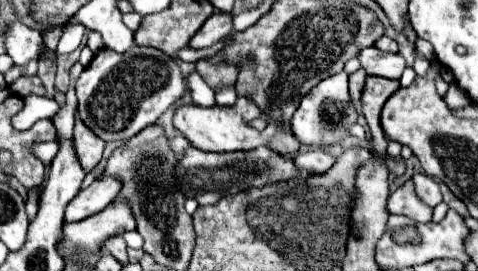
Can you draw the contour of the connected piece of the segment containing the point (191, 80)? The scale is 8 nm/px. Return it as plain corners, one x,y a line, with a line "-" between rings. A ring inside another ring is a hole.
192,72
188,78
186,78
186,84
188,84
188,92
192,96
192,102
196,106
214,106
214,90
202,80
202,76
198,72

